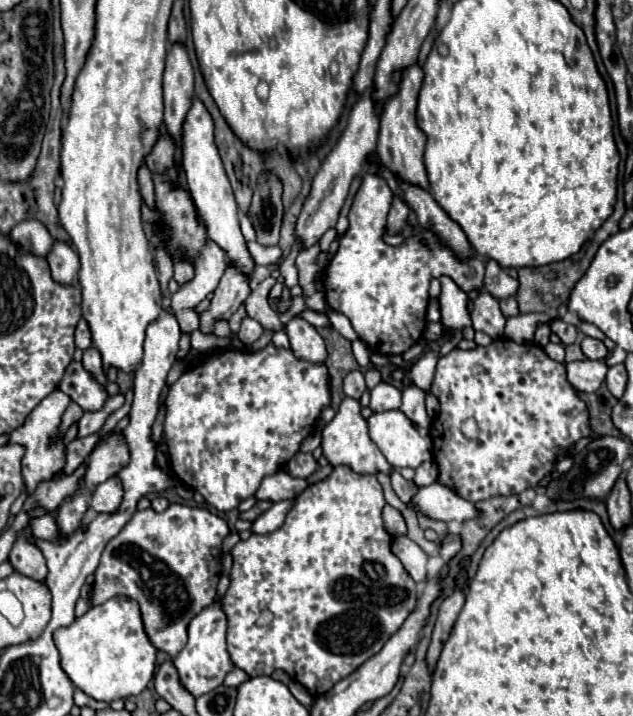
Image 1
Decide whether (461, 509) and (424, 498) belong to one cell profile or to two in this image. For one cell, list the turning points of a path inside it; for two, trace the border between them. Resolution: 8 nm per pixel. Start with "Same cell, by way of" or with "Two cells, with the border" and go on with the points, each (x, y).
Same cell, by way of (443, 512)

